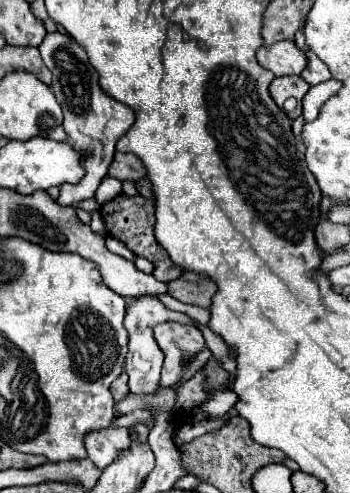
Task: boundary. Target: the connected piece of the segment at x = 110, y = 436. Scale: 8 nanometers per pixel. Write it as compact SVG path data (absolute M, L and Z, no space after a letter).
M104 428L104 430L94 430L88 432L84 438L84 446L88 452L88 458L94 462L96 468L106 468L114 458L118 456L120 450L128 448L130 438L126 428Z

